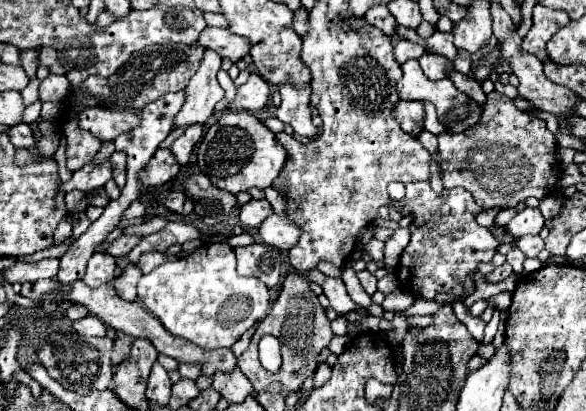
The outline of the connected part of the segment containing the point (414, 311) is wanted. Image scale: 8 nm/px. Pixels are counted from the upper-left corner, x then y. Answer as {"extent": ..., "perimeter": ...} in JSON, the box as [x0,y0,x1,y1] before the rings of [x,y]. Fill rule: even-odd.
{"extent":[403,299,445,317],"perimeter":[[[419,299],[416,300],[415,303],[409,307],[407,310],[403,311],[403,314],[406,317],[414,316],[414,315],[432,315],[436,313],[441,307],[445,305],[445,302],[435,302]]]}

